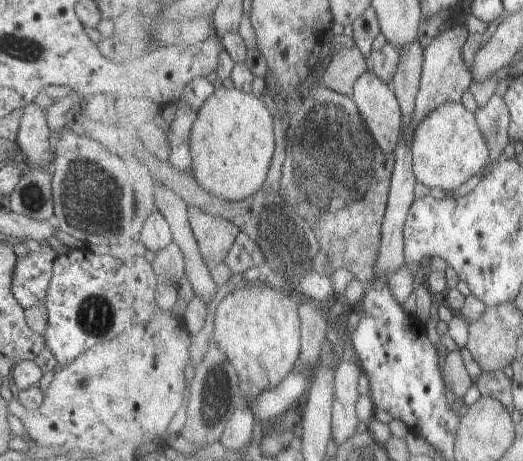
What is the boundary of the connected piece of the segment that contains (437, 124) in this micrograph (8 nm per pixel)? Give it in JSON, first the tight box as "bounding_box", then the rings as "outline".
{"bounding_box":[413,101,492,191],"outline":[[[462,101],[447,102],[428,115],[416,129],[413,143],[414,170],[429,188],[456,191],[488,165],[492,147],[481,131],[478,115]]]}

